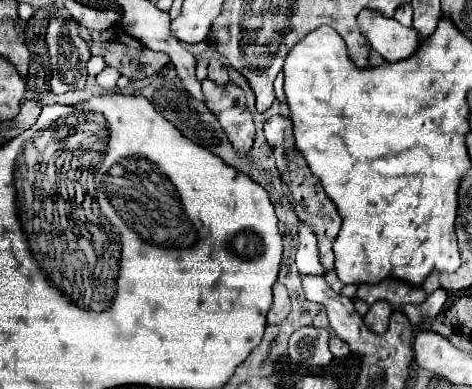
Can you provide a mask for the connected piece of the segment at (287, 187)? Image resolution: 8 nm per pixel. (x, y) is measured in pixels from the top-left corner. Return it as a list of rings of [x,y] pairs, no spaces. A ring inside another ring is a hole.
[[[272,116],[266,124],[264,124],[264,134],[268,144],[274,150],[274,158],[276,158],[276,168],[280,172],[282,178],[282,190],[284,196],[288,198],[288,202],[294,206],[296,216],[304,222],[310,224],[310,228],[314,228],[316,236],[318,236],[318,252],[320,252],[320,262],[324,266],[326,272],[330,272],[334,268],[334,254],[332,254],[332,242],[338,236],[342,218],[338,214],[336,204],[326,196],[322,182],[310,172],[306,160],[302,158],[302,154],[296,150],[294,144],[294,134],[292,134],[292,120],[284,118],[284,116]]]

